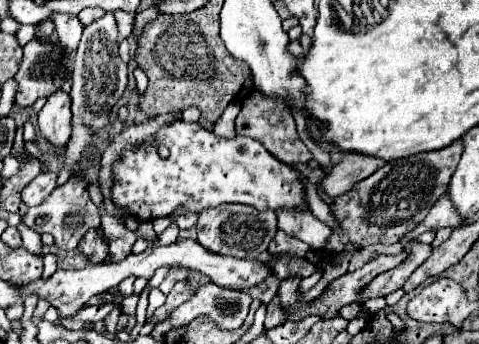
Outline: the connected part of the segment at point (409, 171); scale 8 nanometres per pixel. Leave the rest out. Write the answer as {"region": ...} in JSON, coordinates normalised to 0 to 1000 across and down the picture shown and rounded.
{"region":[[[960,410],[944,422],[894,439],[877,451],[860,451],[848,462],[831,462],[806,474],[785,503],[743,532],[727,561],[701,573],[693,613],[714,654],[714,677],[697,672],[693,701],[685,701],[685,724],[676,735],[706,735],[718,724],[718,706],[743,706],[743,718],[764,718],[772,706],[827,706],[835,701],[873,642],[881,642],[894,608],[914,584],[914,573],[935,555],[939,515],[956,480],[965,445]]]}

